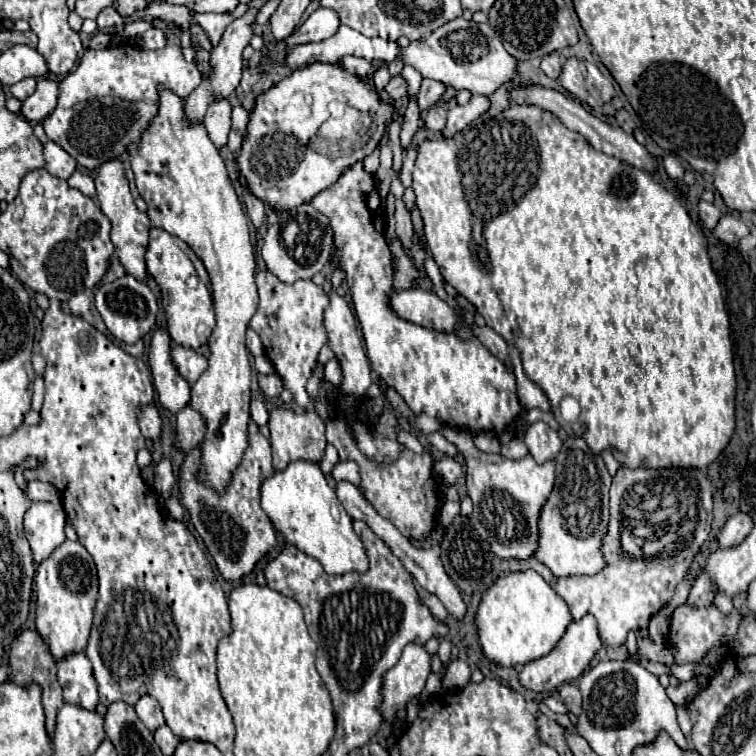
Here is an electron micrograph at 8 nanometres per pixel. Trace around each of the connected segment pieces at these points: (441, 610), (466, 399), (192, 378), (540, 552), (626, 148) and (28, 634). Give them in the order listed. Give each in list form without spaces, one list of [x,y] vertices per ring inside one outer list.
[[[429,596],[427,600],[425,600],[425,604],[427,604],[427,608],[437,616],[437,618],[441,618],[441,620],[445,620],[445,616],[449,616],[449,612],[445,610],[445,606],[441,604],[441,600],[437,600],[437,596]]]
[[[359,160],[345,168],[333,186],[311,198],[311,204],[329,218],[333,230],[333,254],[329,262],[339,264],[345,272],[367,358],[383,382],[395,388],[415,414],[433,414],[449,426],[455,426],[457,416],[465,416],[467,428],[473,432],[485,430],[499,434],[505,428],[513,430],[515,420],[523,412],[513,372],[491,356],[477,338],[463,342],[455,332],[437,332],[407,322],[385,302],[393,292],[393,266],[385,232],[375,222],[385,226],[387,218],[377,194],[375,176],[363,170],[363,162]]]
[[[171,344],[171,360],[177,368],[177,372],[189,382],[197,382],[197,378],[205,372],[207,368],[207,360],[197,354],[195,350],[191,348],[185,348],[185,346],[179,346],[179,344]]]
[[[567,438],[555,460],[557,478],[553,492],[539,514],[539,540],[535,558],[545,564],[555,578],[597,574],[605,566],[601,556],[601,536],[609,524],[611,476],[601,454],[591,452],[587,442],[581,438]]]
[[[525,84],[525,86],[517,86],[517,88],[511,88],[509,92],[509,98],[513,104],[533,104],[533,106],[539,106],[541,110],[547,110],[547,112],[553,112],[567,128],[575,130],[575,132],[581,132],[589,144],[595,148],[595,150],[601,150],[605,154],[613,154],[615,158],[639,168],[639,170],[645,170],[645,172],[653,172],[655,170],[655,158],[647,152],[645,146],[641,146],[633,134],[627,134],[623,132],[619,126],[611,126],[603,120],[599,120],[597,116],[593,116],[591,112],[587,112],[583,108],[583,104],[575,98],[569,98],[569,96],[563,96],[561,92],[553,90],[553,88],[545,88],[545,86],[539,86],[539,84]]]
[[[23,630],[9,646],[9,682],[17,684],[17,686],[31,686],[33,682],[41,686],[43,692],[43,708],[45,708],[45,724],[47,724],[47,734],[53,738],[55,734],[55,720],[57,720],[57,712],[59,708],[65,704],[63,700],[63,690],[57,682],[57,664],[55,658],[49,652],[49,646],[45,642],[45,638],[37,632],[37,630]]]

